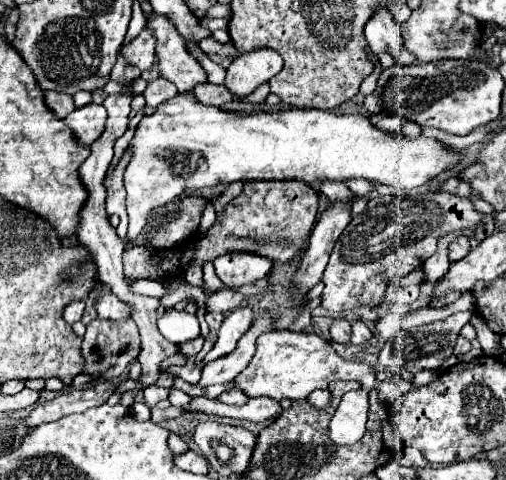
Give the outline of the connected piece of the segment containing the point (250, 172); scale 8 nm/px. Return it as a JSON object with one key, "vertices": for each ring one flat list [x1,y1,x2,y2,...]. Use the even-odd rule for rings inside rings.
{"vertices":[[194,91,178,93,176,97,160,103,156,107,156,113,144,115,134,131,128,151,132,153,132,159,124,169,124,187,128,193,126,209,130,217,128,241,140,235,154,209,174,201,184,191,190,193,202,187,216,187,234,181,254,181,254,179,300,179,308,185,314,185,326,179,346,181,358,177,376,183,386,183,392,187,395,195,404,195,409,190,424,185,444,169,454,167,460,161,454,151,448,151,436,139,426,139,426,137,406,139,402,135,382,133,374,129,374,125,366,115,344,115,344,113,330,113,318,109,236,113,220,107,202,105,194,97]]}

